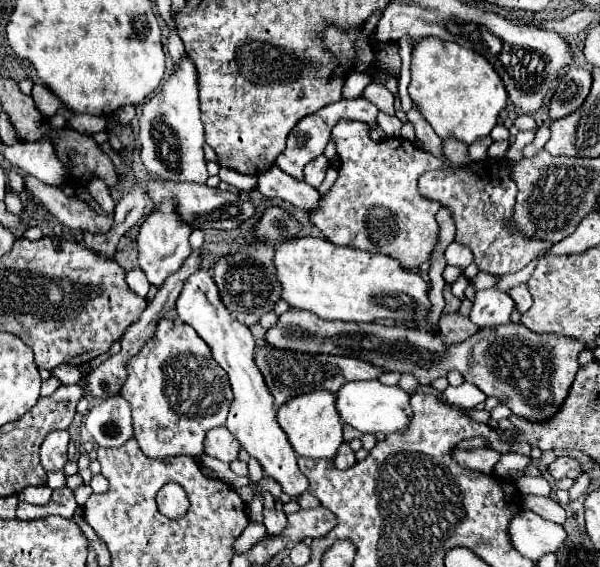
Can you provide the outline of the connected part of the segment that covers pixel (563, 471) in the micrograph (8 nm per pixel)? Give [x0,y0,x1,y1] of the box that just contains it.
[550,456,580,480]

